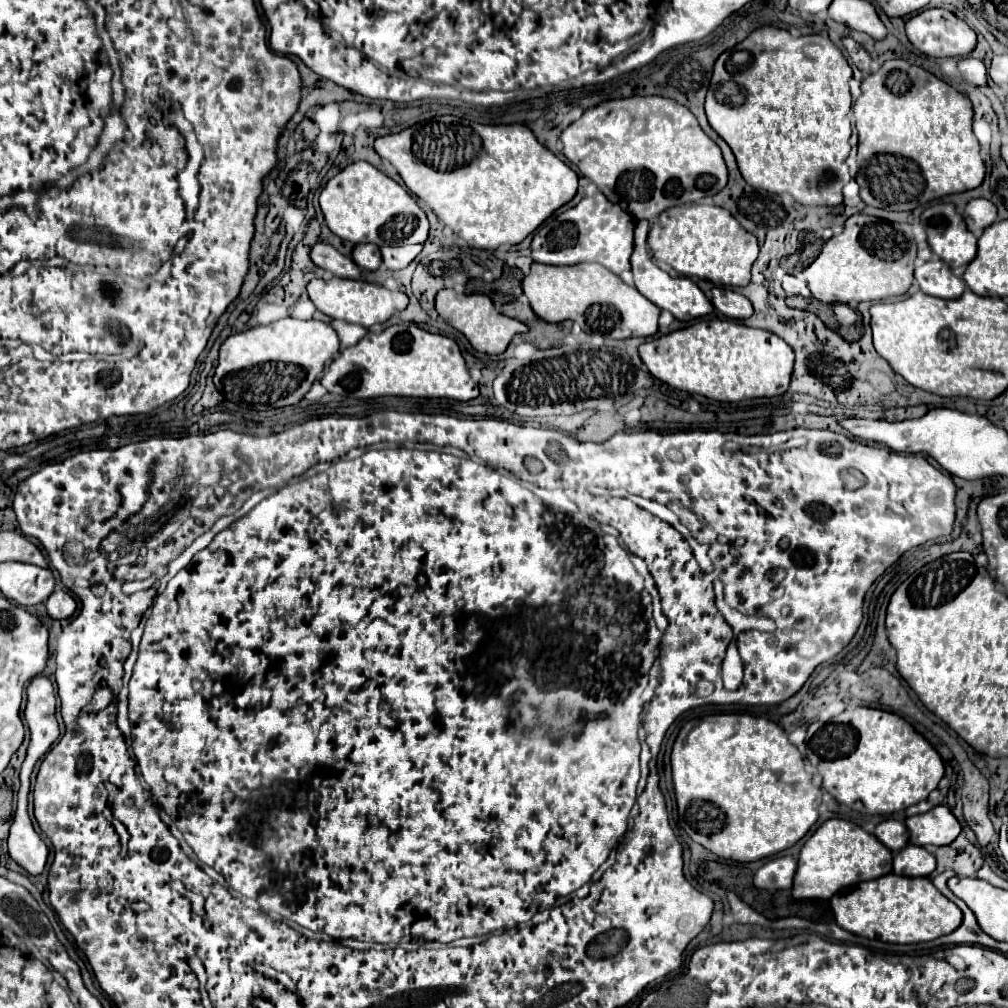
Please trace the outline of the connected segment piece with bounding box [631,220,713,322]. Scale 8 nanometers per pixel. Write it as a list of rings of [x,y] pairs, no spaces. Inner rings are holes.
[[[639,220],[635,224],[635,250],[631,256],[631,264],[633,264],[633,278],[635,278],[635,288],[647,298],[651,300],[655,306],[659,306],[661,310],[671,312],[677,320],[681,322],[691,322],[695,318],[703,318],[707,314],[713,312],[713,304],[705,298],[705,294],[701,292],[701,288],[687,276],[679,275],[667,262],[657,260],[654,257],[649,258],[647,254],[647,232],[649,232],[649,222],[647,220]],[[661,262],[661,263],[659,263]]]

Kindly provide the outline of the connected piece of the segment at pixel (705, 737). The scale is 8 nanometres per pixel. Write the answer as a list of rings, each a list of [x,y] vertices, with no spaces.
[[[711,713],[709,716],[703,716],[703,718],[689,720],[681,728],[681,732],[679,732],[679,736],[677,736],[675,744],[673,744],[671,768],[673,768],[673,786],[675,786],[677,808],[679,808],[679,824],[691,836],[691,840],[695,840],[697,844],[701,844],[703,848],[711,850],[713,854],[717,854],[721,858],[737,860],[737,862],[755,862],[755,860],[761,860],[761,858],[769,858],[773,854],[779,854],[779,852],[791,848],[793,844],[797,844],[809,832],[809,828],[817,822],[817,818],[819,818],[817,808],[821,804],[821,788],[817,788],[815,782],[813,782],[813,776],[809,772],[805,772],[803,756],[789,742],[785,730],[779,724],[775,724],[775,722],[767,720],[767,718],[757,718],[757,716],[751,716],[749,713]]]

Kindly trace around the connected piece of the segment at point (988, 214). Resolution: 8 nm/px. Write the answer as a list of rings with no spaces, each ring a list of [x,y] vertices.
[[[977,198],[965,206],[963,216],[965,216],[967,228],[971,228],[975,238],[981,238],[983,230],[989,228],[997,220],[997,208],[993,202],[989,202],[985,198]]]

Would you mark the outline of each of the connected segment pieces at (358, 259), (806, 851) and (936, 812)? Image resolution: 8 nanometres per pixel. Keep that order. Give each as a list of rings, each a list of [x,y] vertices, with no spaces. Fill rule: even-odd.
[[[357,244],[351,258],[363,270],[377,270],[381,266],[381,250],[377,244]]]
[[[833,818],[823,822],[803,844],[797,860],[797,874],[791,894],[797,900],[829,900],[843,888],[881,878],[889,872],[893,872],[891,850],[887,850],[873,834],[867,834],[853,822]]]
[[[935,806],[925,814],[911,816],[905,820],[905,826],[909,828],[911,844],[915,846],[947,846],[961,832],[961,824],[947,806]]]

